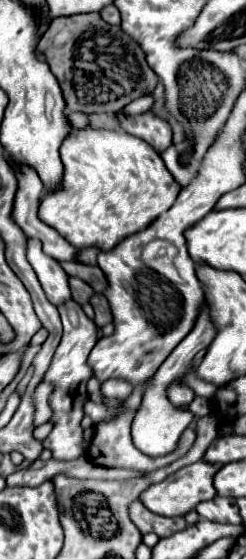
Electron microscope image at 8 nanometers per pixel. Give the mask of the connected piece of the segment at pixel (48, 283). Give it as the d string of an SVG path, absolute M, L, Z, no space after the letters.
M35 238L27 240L27 260L33 266L47 300L51 300L51 304L57 304L57 306L65 304L71 298L67 274L55 260L51 260L51 256L47 256L41 250L41 244Z

